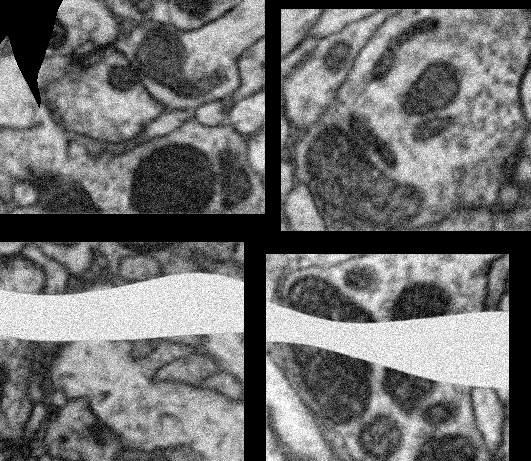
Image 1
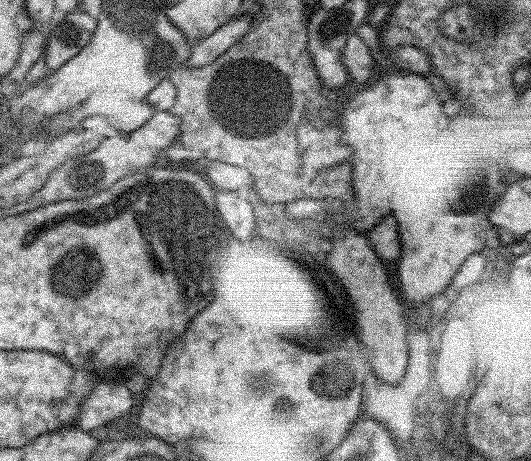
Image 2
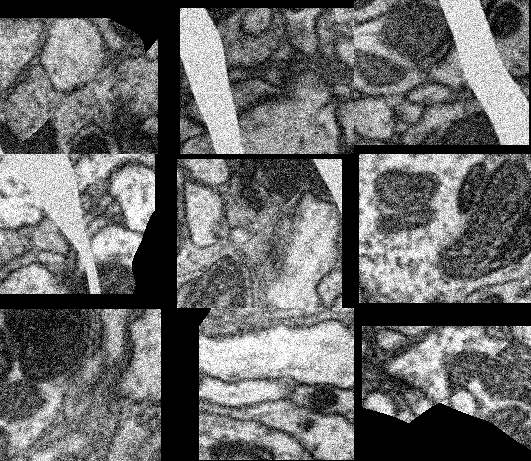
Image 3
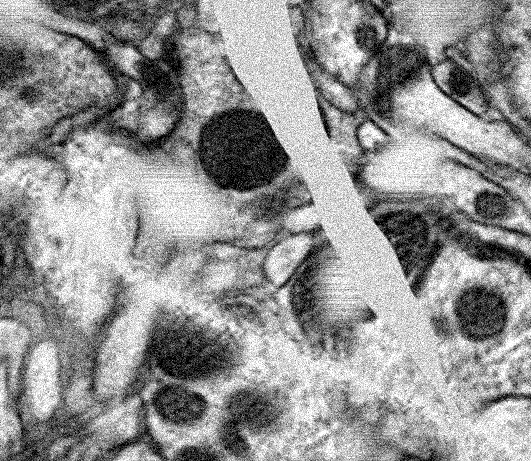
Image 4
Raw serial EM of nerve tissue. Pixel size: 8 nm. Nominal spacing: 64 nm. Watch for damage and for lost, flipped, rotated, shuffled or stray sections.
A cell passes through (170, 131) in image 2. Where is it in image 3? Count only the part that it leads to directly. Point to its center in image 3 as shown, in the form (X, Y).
(371, 117)

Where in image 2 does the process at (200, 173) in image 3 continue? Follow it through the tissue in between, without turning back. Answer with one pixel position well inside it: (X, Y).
(225, 177)

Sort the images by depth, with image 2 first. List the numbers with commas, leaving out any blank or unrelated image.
2, 4, 1, 3

